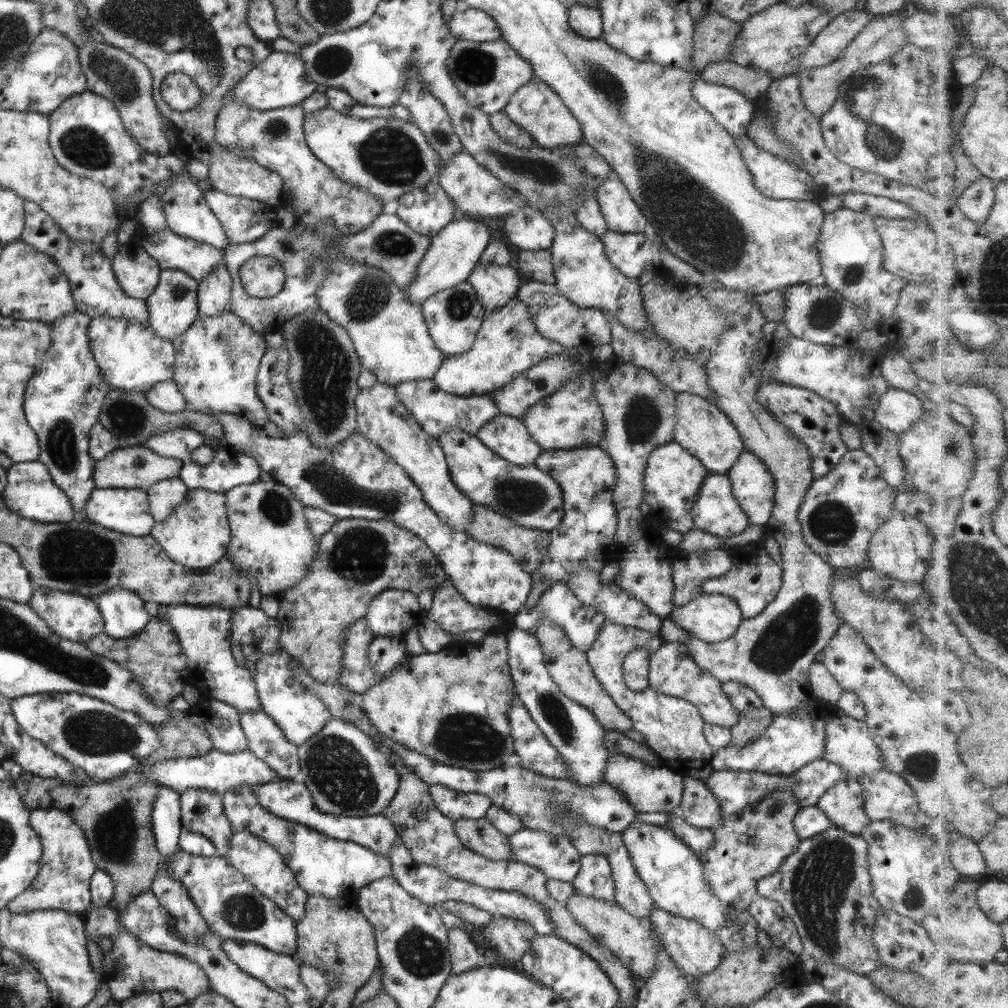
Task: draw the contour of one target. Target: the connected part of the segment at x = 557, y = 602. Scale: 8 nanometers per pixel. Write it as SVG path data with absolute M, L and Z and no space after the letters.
M554 583L552 587L548 587L543 595L540 596L536 606L531 608L528 612L520 610L514 617L514 628L523 631L531 631L537 627L537 621L540 617L547 617L549 621L559 626L572 646L576 650L587 652L592 646L592 643L597 639L600 634L599 628L605 621L604 613L598 612L594 607L585 605L581 600L576 598L576 595L568 588L567 584Z

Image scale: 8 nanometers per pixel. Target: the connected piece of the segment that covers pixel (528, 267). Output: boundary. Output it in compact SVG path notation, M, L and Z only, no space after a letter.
M549 249L541 251L522 250L518 254L518 270L530 281L555 284L553 262Z

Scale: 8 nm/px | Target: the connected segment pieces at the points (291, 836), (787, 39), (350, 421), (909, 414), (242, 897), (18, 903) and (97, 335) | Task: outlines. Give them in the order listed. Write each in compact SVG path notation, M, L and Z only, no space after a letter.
M238 786L236 789L230 789L222 798L226 819L230 821L234 831L248 830L276 849L286 866L294 873L298 886L309 896L342 898L355 895L363 886L392 874L393 868L389 860L380 860L376 852L360 844L328 838L302 824L290 823L268 813L268 810L258 803L256 790L258 786Z
M782 2L771 4L769 8L749 16L741 22L740 32L733 40L729 60L738 66L765 70L773 80L783 76L797 76L801 71L800 57L806 47L832 20L822 9L811 2L801 6L788 6Z
M321 310L314 311L312 314L302 313L302 315L286 321L280 332L284 336L284 348L291 356L288 382L292 385L292 390L302 409L303 421L300 432L306 432L310 442L316 448L330 448L332 450L344 438L352 436L352 432L356 430L357 426L355 398L360 392L357 385L358 378L364 369L360 365L352 340L343 327L330 320Z
M890 387L878 401L875 421L900 436L923 418L923 402L911 392Z
M178 851L174 860L168 861L165 868L187 890L204 923L220 940L241 940L259 944L272 952L293 956L297 952L296 921L288 917L252 886L252 883L230 865L226 858L218 855L211 858L193 856Z
M52 808L31 811L30 822L42 841L43 859L31 888L9 903L9 909L16 914L26 914L53 908L82 916L91 905L91 878L97 869L82 827L68 813Z
M98 316L88 330L90 351L110 388L124 392L148 392L156 384L174 379L175 350L173 343L158 337L151 329L126 319Z

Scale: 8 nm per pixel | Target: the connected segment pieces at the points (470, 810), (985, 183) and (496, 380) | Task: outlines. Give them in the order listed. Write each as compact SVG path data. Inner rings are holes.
M430 784L429 786L436 809L453 822L485 818L488 808L493 806L488 797L474 792L460 794L460 792L452 792L440 784Z
M983 175L960 196L955 196L957 203L967 213L970 222L985 223L992 214L997 198L999 181Z
M515 296L504 308L486 314L472 349L464 354L446 356L442 367L438 369L438 372L436 372L432 380L440 390L448 394L456 396L469 396L474 394L476 396L482 396L484 394L490 395L498 389L511 384L512 381L520 377L524 371L528 371L528 369L532 369L532 367L542 363L542 361L546 361L547 357L553 358L554 356L562 354L564 351L565 348L560 344L544 339L544 337L536 331L534 321L532 321L530 306L520 303Z

